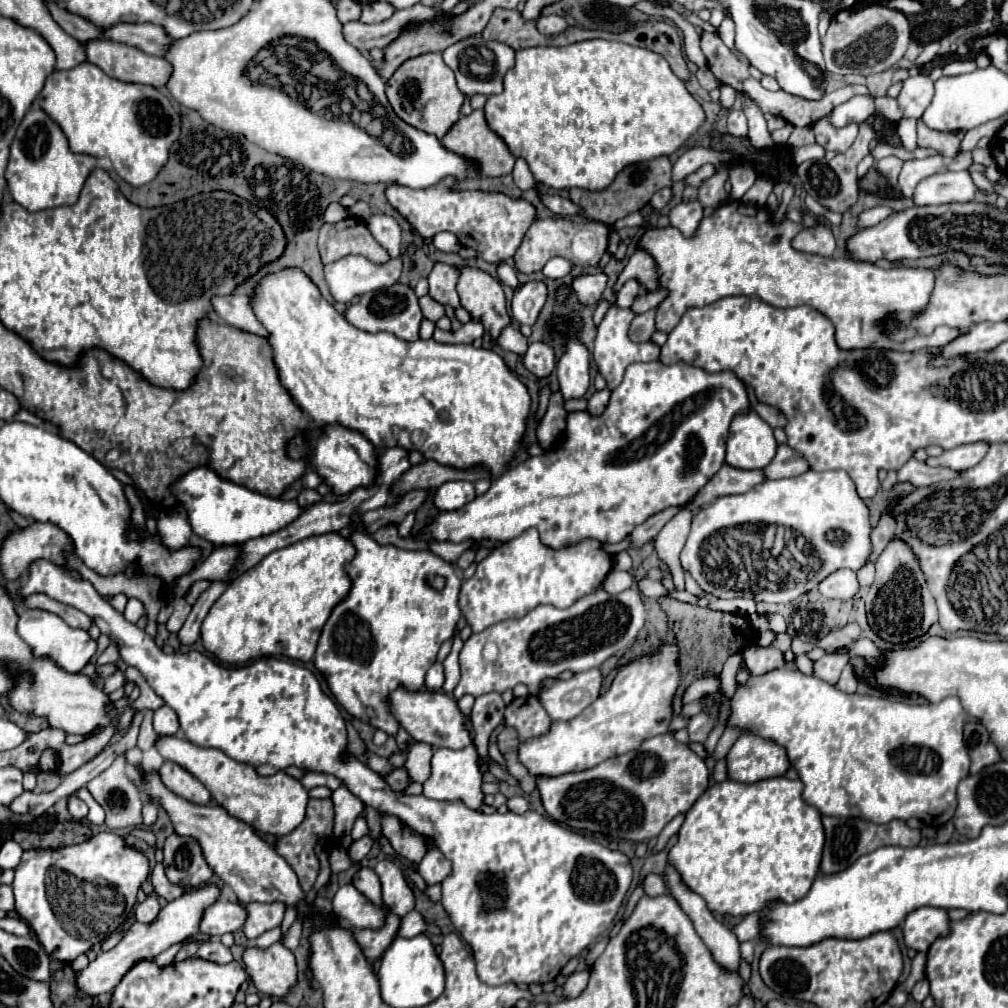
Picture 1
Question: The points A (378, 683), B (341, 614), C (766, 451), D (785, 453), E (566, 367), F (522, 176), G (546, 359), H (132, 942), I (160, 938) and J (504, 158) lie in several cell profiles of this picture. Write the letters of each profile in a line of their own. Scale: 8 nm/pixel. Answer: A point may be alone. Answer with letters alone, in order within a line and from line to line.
A B
C
D
E
F
G
H I
J

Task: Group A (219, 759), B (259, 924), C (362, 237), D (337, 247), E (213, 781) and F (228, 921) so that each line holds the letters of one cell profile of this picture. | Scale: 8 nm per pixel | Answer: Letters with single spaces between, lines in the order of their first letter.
A E
B
C D
F

